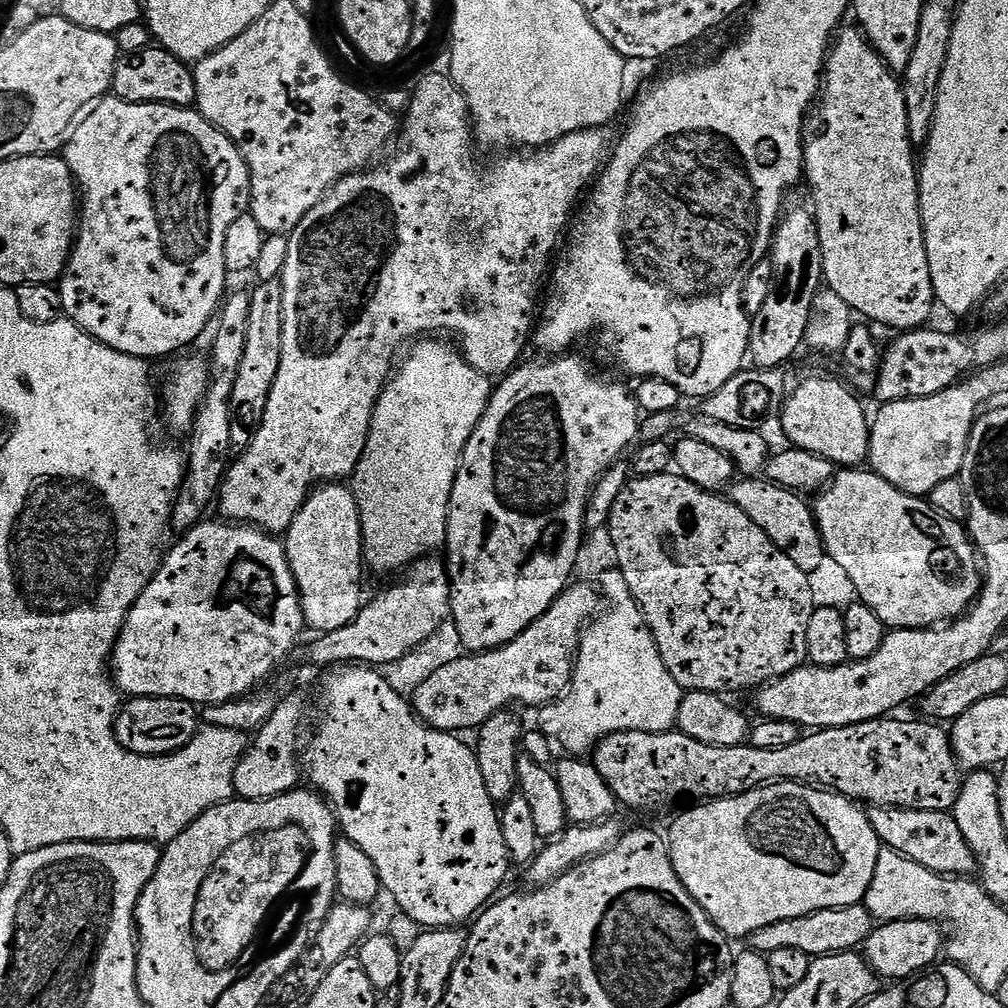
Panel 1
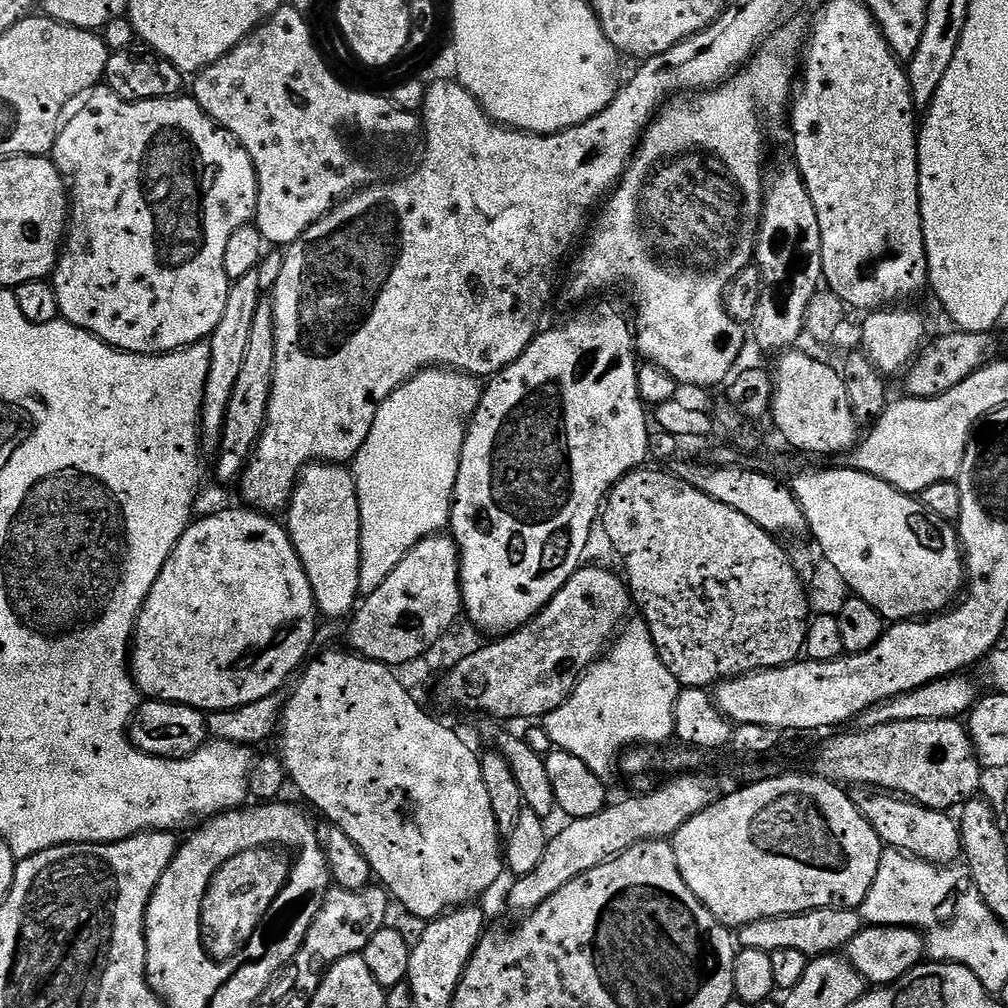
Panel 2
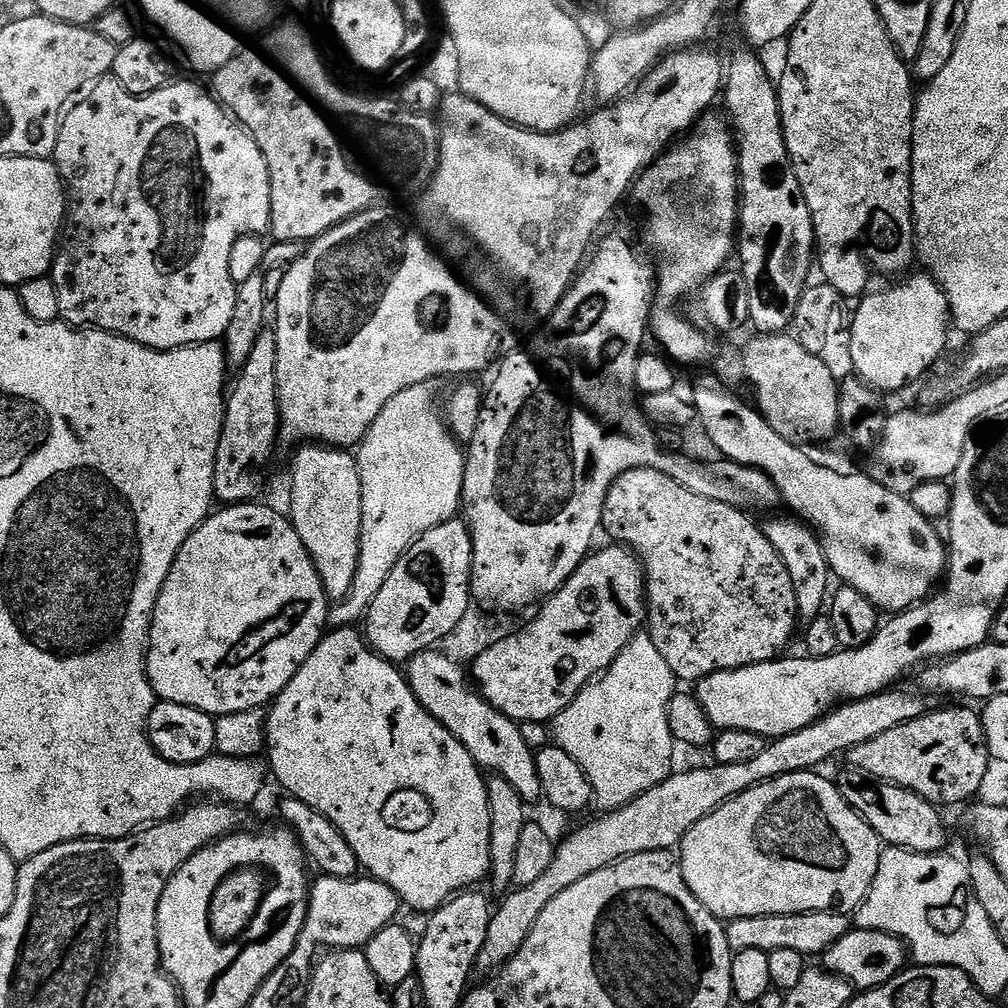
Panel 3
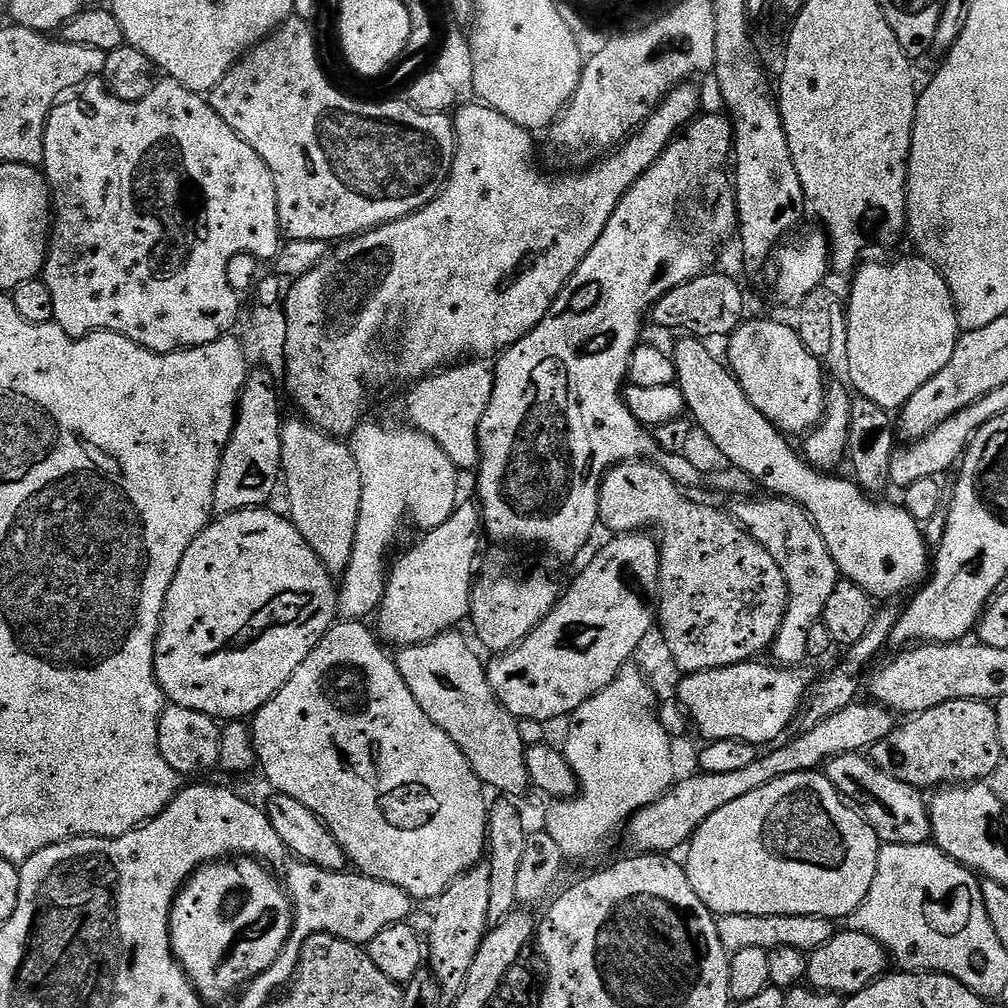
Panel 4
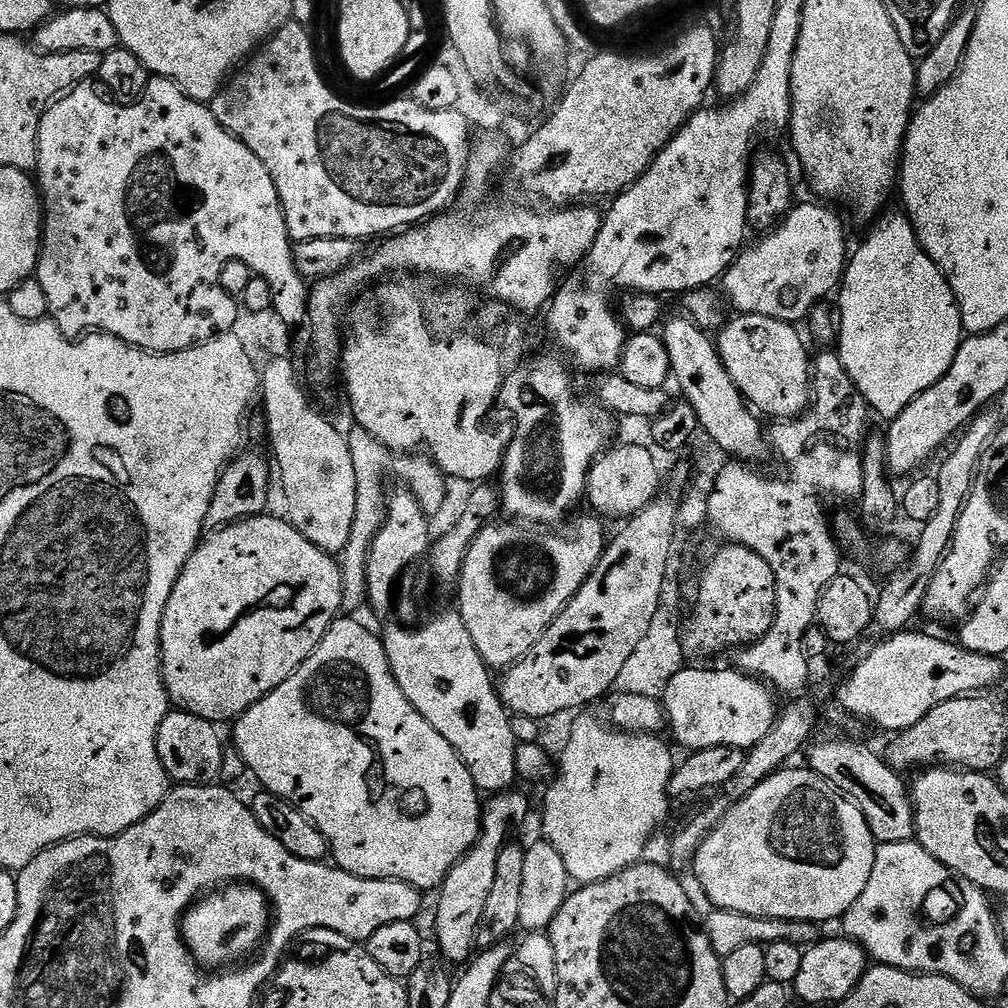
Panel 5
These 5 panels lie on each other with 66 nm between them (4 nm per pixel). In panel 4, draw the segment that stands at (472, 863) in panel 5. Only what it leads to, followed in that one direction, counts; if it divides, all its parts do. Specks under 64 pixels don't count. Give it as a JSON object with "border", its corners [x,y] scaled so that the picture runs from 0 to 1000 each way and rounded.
{"border":[[[480,855],[458,866],[432,894],[430,919],[423,932],[423,956],[441,993],[447,994],[454,990],[458,974],[462,974],[462,966],[466,966],[470,946],[474,946],[474,938],[478,938],[480,928],[484,926],[485,907],[486,863]]]}

